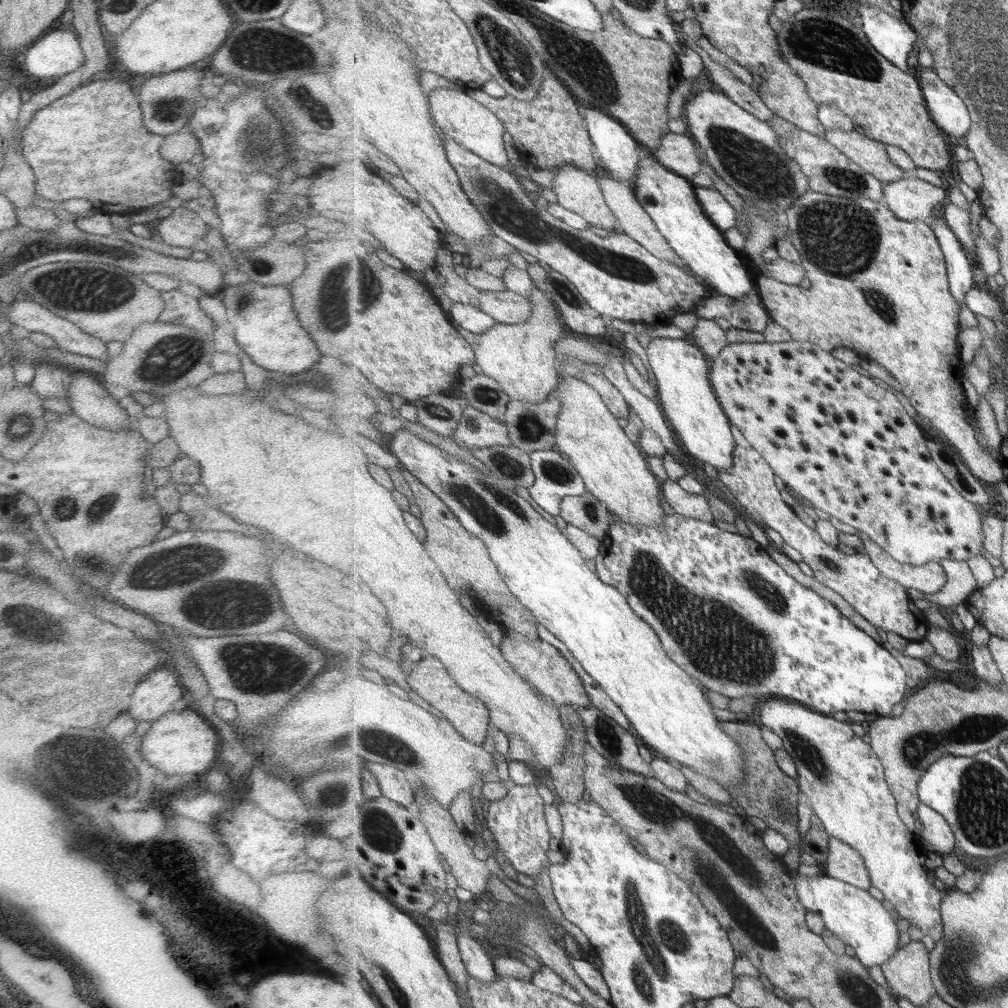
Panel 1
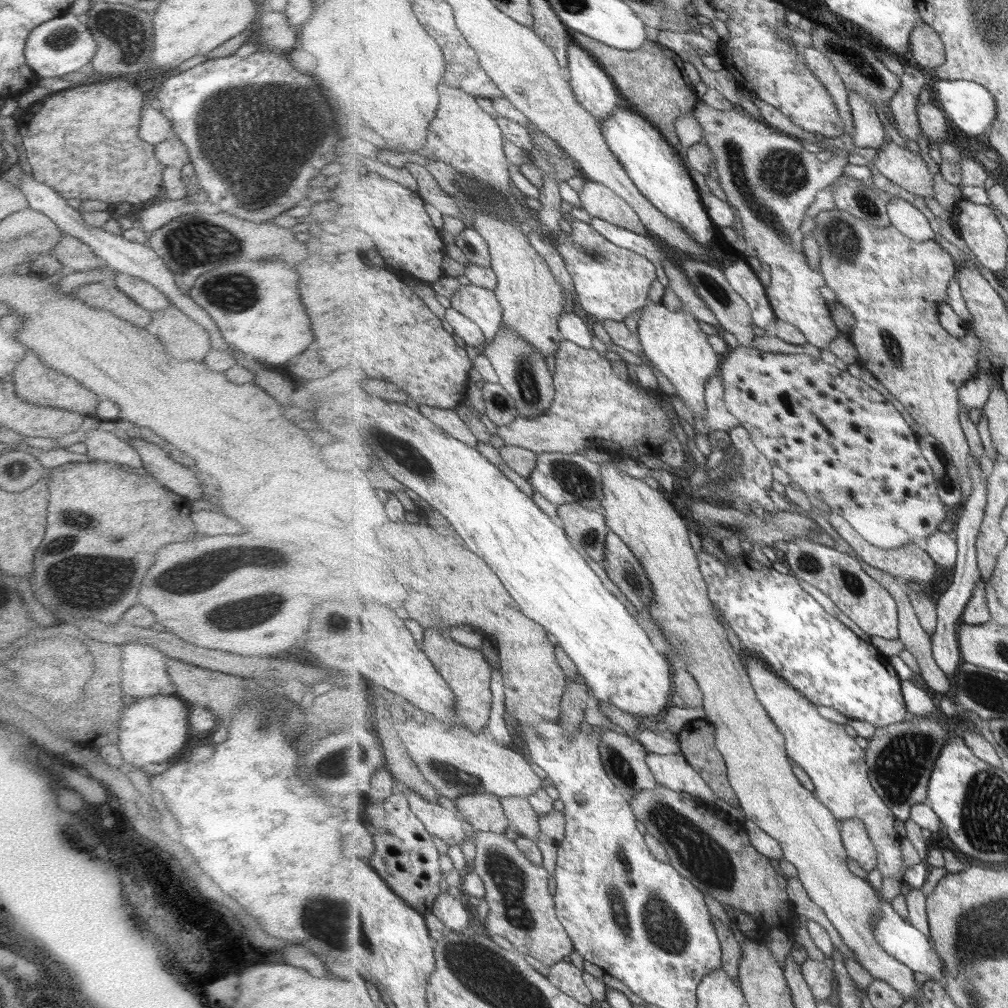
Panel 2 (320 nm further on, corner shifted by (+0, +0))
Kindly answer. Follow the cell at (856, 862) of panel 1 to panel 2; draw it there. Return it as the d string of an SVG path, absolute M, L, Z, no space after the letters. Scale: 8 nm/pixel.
M861 819L842 821L842 839L850 859L859 862L870 873L878 866L878 852L869 829Z

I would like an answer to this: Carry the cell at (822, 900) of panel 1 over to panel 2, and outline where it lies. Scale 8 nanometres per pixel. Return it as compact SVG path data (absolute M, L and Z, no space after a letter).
M882 899L882 916L874 920L874 931L877 940L885 947L885 950L903 964L909 965L915 972L930 976L933 981L944 982L944 960L936 952L936 947L921 929L913 926L909 920L901 918L891 903Z

